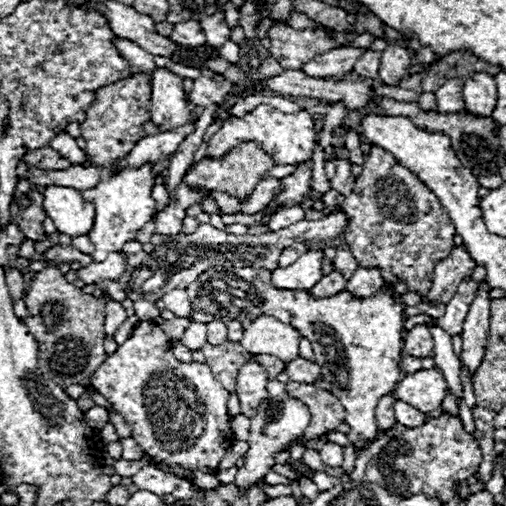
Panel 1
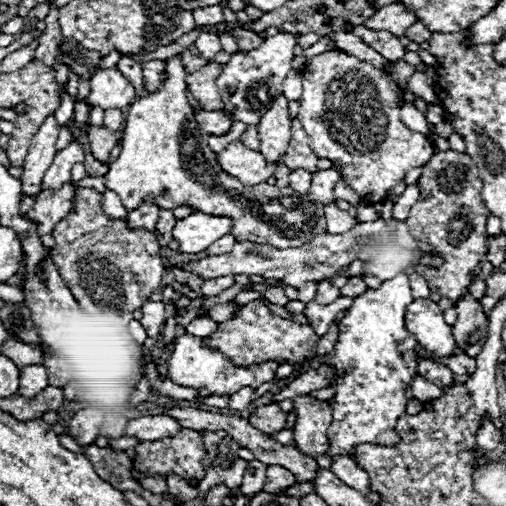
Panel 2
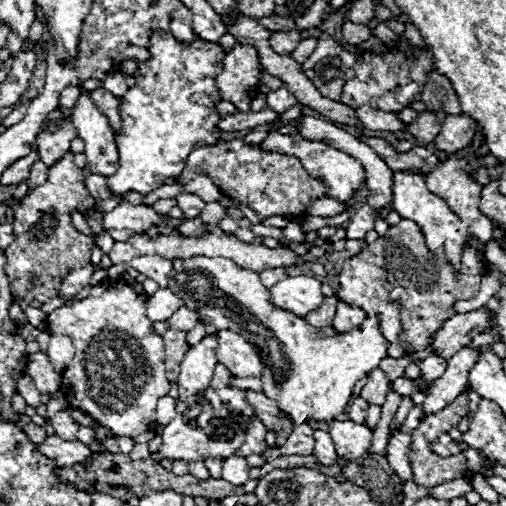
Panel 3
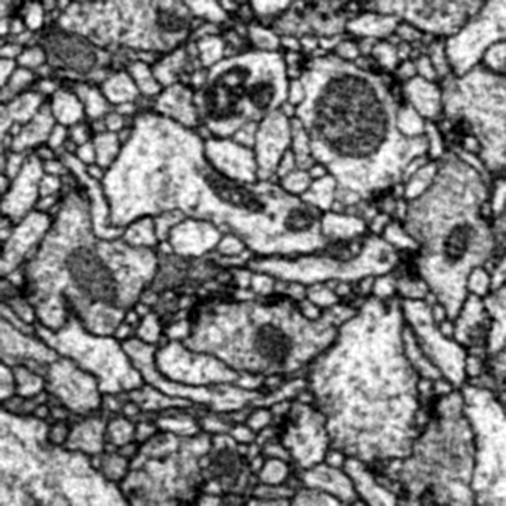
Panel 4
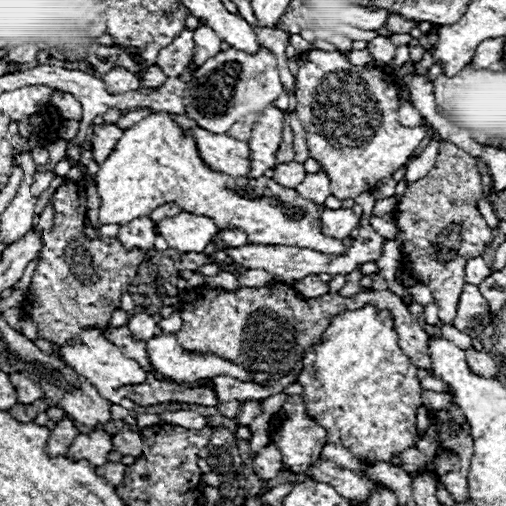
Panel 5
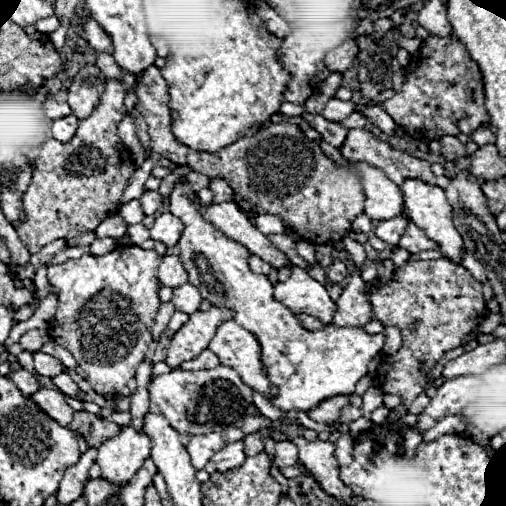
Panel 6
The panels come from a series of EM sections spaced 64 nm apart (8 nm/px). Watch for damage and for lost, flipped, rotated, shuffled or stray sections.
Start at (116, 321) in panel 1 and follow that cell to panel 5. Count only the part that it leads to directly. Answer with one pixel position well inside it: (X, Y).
(423, 164)

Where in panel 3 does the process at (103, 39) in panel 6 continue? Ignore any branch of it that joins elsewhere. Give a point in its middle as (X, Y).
(69, 95)

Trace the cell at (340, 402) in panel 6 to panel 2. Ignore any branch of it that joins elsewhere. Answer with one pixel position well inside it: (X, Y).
(102, 140)

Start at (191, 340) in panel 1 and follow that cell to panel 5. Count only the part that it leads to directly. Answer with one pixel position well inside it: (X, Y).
(317, 187)

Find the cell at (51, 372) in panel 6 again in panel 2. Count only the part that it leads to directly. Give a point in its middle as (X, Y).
(388, 45)

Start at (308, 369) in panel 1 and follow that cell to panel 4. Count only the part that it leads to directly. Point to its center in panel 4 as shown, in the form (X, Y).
(175, 102)

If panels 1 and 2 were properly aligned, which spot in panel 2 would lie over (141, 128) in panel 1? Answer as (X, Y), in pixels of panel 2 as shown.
(344, 394)

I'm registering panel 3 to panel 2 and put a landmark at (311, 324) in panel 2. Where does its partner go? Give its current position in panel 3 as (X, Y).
(210, 178)

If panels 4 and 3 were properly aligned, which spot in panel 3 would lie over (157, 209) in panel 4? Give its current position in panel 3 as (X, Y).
(328, 329)

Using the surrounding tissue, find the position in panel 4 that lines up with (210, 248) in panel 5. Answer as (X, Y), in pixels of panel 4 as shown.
(213, 256)

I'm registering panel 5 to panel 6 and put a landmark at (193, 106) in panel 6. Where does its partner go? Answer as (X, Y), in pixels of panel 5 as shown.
(372, 347)

